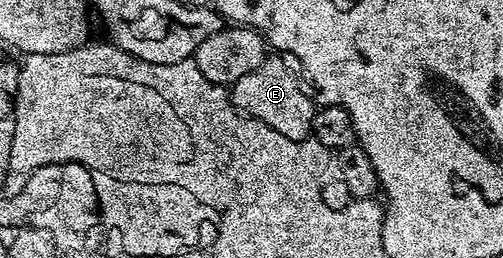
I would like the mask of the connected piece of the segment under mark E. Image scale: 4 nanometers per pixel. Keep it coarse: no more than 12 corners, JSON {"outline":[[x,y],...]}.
{"outline":[[283,56],[232,82],[239,113],[306,141],[318,105]]}

